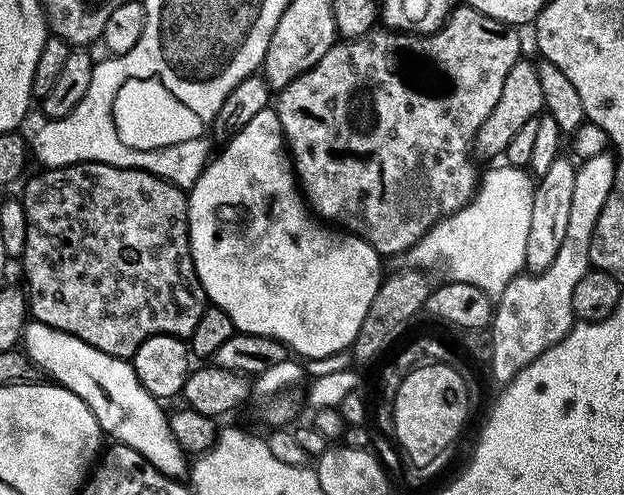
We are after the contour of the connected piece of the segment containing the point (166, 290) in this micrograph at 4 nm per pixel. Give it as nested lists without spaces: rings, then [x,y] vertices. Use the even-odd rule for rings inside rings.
[[[81,163],[71,167],[56,167],[41,172],[20,195],[27,217],[27,247],[20,258],[20,265],[26,270],[25,290],[29,298],[29,314],[33,322],[43,323],[60,333],[68,333],[72,337],[80,337],[92,349],[100,349],[100,353],[108,353],[108,357],[116,357],[127,361],[149,338],[157,335],[171,335],[174,338],[189,340],[196,333],[196,325],[200,325],[200,317],[204,317],[208,306],[206,290],[202,288],[200,277],[196,273],[196,265],[192,257],[190,244],[190,201],[187,192],[169,179],[161,179],[147,171],[125,171],[112,165],[99,163]]]

